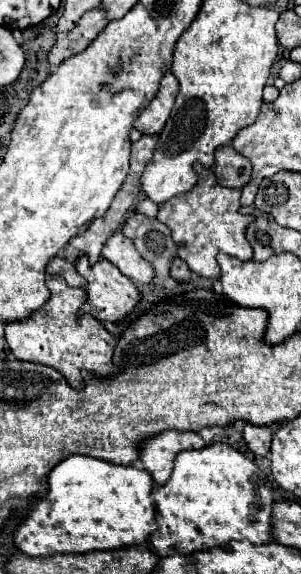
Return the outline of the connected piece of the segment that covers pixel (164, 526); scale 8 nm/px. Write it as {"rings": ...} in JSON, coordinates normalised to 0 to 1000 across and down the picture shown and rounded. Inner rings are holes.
{"rings":[[[694,774],[668,784],[621,784],[581,798],[568,836],[548,847],[508,854],[502,868],[522,882],[522,927],[495,937],[495,951],[528,962],[535,972],[575,965],[641,965],[654,958],[694,958],[767,941],[827,941],[841,948],[887,948],[907,941],[900,927],[900,885],[907,885],[907,847],[847,819],[834,829],[834,805],[767,780],[761,774]]]}

